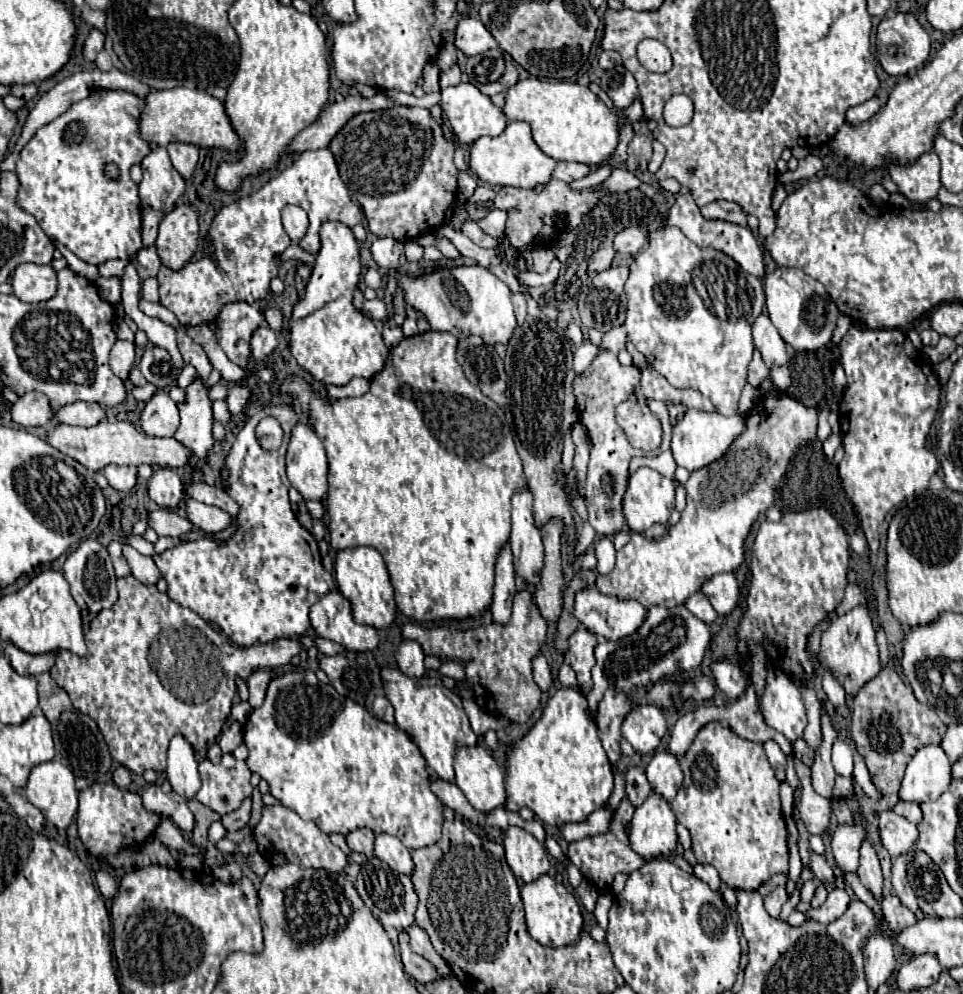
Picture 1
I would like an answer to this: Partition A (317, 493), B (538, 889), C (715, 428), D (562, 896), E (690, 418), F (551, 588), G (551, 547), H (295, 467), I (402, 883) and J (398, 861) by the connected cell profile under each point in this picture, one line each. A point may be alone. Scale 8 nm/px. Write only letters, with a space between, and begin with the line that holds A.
A H
B D
C E
F G
I
J

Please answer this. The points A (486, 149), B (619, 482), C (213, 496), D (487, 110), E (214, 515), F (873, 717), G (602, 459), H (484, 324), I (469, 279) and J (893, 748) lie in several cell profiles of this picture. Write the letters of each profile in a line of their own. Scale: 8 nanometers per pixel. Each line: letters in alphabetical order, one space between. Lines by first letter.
A
B G
C
D
E
F J
H I

